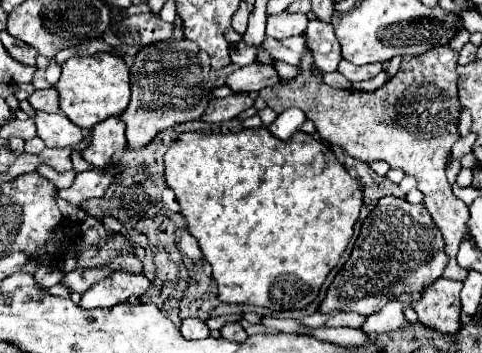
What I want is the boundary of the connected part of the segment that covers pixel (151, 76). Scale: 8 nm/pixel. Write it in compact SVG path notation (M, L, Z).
M185 37L143 47L131 65L131 103L121 113L127 123L127 149L143 149L163 129L199 119L209 101L209 71L211 59Z

